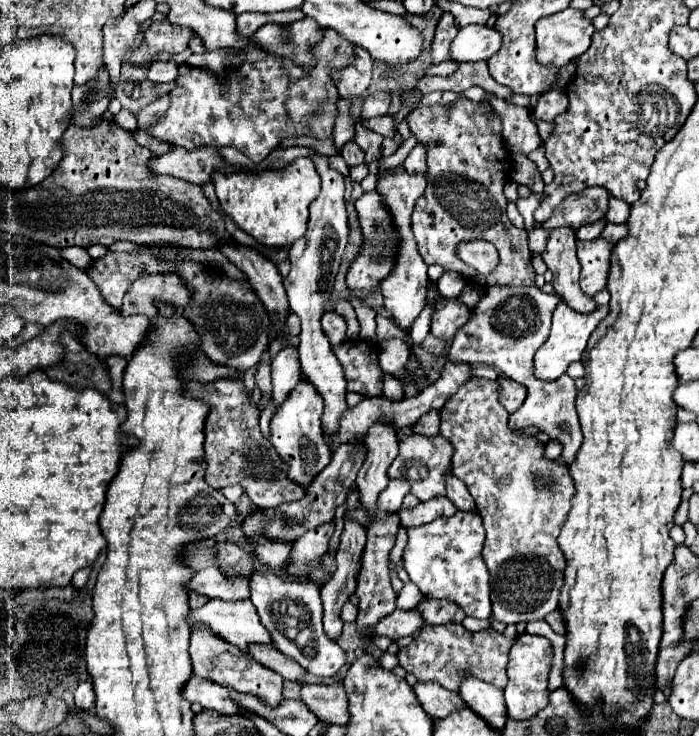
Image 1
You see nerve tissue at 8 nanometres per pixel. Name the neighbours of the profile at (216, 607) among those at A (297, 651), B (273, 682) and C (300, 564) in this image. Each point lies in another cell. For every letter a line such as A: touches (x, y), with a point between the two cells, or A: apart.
A: touches (259, 620)
B: touches (220, 638)
C: apart

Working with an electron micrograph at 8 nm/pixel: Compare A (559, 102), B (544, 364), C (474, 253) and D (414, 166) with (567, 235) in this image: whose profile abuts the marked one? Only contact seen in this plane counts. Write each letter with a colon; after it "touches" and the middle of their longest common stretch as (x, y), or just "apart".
A: apart
B: touches (576, 310)
C: apart
D: apart

